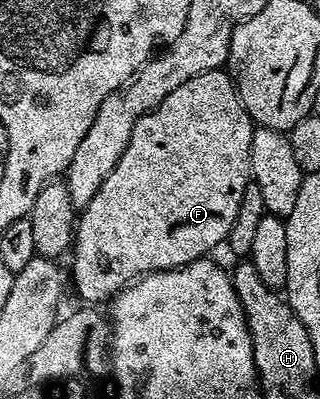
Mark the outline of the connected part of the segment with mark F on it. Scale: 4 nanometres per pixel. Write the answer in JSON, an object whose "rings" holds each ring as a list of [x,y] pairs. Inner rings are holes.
{"rings":[[[220,68],[210,70],[204,74],[193,76],[193,80],[185,80],[185,84],[181,84],[181,88],[173,88],[173,92],[169,92],[169,96],[165,96],[165,100],[161,100],[161,104],[157,104],[148,114],[143,114],[137,120],[137,124],[133,124],[133,136],[129,136],[129,144],[125,148],[125,152],[121,152],[121,160],[117,160],[117,164],[113,168],[113,172],[109,172],[109,176],[105,176],[105,180],[101,184],[101,188],[97,192],[97,196],[93,196],[93,200],[89,200],[87,206],[82,207],[81,213],[78,215],[75,224],[75,241],[73,243],[73,255],[75,259],[71,262],[71,278],[75,281],[75,290],[79,293],[80,303],[83,304],[99,304],[95,302],[106,303],[108,300],[115,297],[124,286],[130,286],[132,282],[140,279],[145,274],[152,274],[158,270],[175,270],[179,266],[184,266],[190,262],[196,262],[199,258],[210,255],[210,250],[215,250],[220,245],[226,243],[229,232],[233,228],[233,220],[237,220],[237,212],[241,208],[241,196],[245,196],[245,188],[248,182],[252,181],[251,165],[249,164],[249,144],[251,143],[251,131],[253,123],[250,116],[247,115],[247,109],[243,107],[243,101],[239,99],[239,91],[235,88],[235,81],[231,78],[230,73],[226,69]]]}

